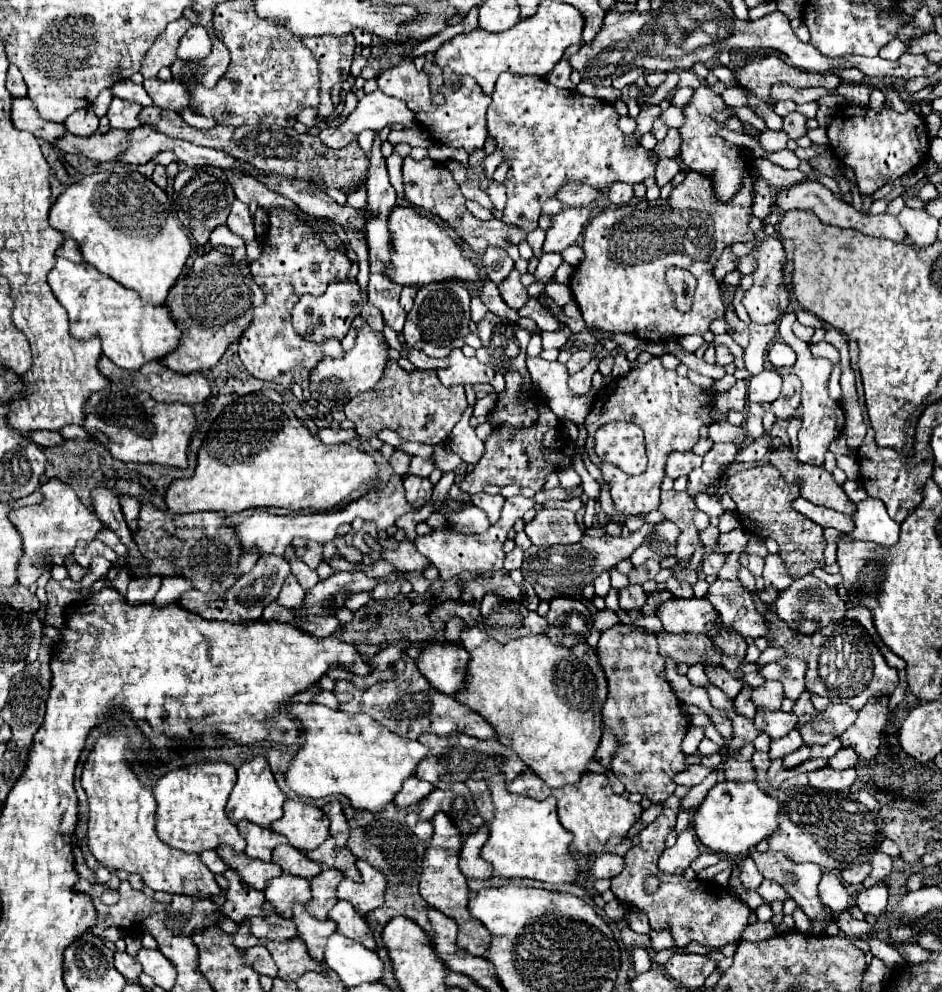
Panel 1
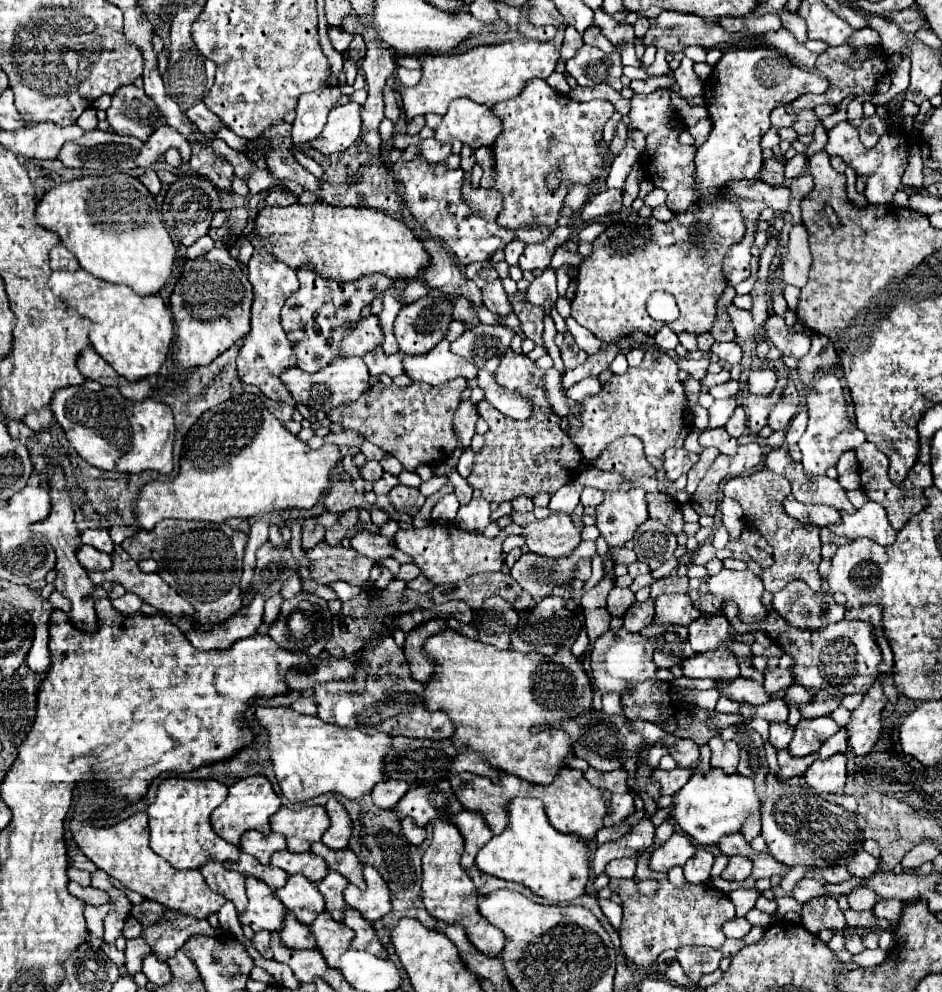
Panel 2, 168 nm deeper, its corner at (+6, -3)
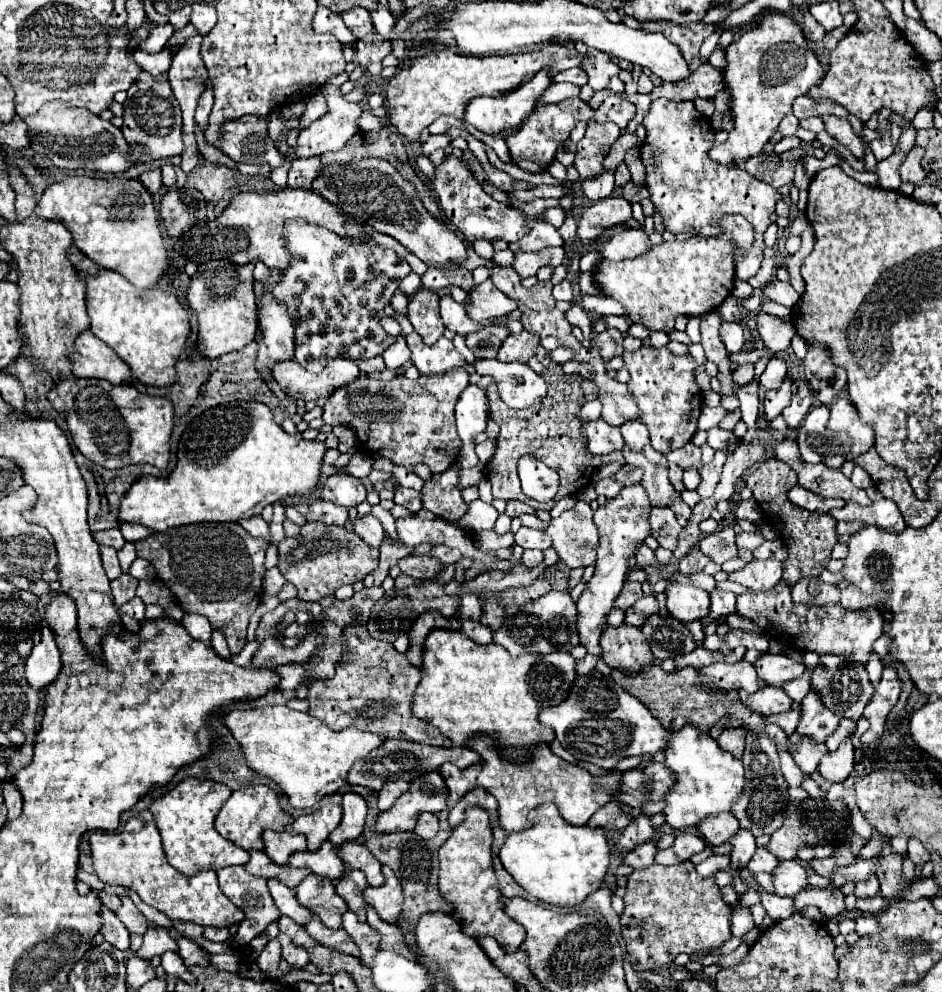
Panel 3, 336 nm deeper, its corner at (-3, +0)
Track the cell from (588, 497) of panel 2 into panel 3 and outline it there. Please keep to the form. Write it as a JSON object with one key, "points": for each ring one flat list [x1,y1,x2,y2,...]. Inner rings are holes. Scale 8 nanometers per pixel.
{"points":[[616,477,602,479,602,481,594,483,594,487,596,487,596,493,598,495,604,495,606,499,612,499,612,497,616,497,622,491,622,483,616,481]]}

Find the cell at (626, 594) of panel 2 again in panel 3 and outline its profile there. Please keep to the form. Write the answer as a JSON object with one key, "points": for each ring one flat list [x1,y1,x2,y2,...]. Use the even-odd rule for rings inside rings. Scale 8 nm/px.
{"points":[[626,581,626,585,622,587,622,591,620,591,620,595,616,597,616,601,614,601,614,607,618,607,618,609,622,609,622,611,626,611,628,607,632,607,638,599,642,599,642,585,640,583,634,583,634,581]]}

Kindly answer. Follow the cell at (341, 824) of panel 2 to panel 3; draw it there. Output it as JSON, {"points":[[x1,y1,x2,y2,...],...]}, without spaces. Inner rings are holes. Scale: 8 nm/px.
{"points":[[350,791,342,797,342,809,344,809,344,817,328,837,336,847,354,841,356,837,362,835,364,819,366,819,366,801,362,795]]}

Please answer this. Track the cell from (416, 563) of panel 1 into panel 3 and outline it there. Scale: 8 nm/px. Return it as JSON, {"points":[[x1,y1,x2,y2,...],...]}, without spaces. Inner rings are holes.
{"points":[[370,513,354,521,354,533,358,533,370,547,380,547,382,537,384,537,384,529,380,521]]}

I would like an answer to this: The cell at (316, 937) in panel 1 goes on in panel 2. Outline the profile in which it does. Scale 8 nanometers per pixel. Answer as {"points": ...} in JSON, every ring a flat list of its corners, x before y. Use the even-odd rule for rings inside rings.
{"points":[[321,912,313,924,309,924,311,936,317,942,317,950,323,954,329,968,337,968,337,960,341,952,349,950,349,942,353,938,353,930,341,922,331,920,327,912]]}

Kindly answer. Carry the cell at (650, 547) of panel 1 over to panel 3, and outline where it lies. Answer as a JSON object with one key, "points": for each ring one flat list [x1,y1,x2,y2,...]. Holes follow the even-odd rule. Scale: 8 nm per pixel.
{"points":[[662,507,652,509,652,513,650,513,650,527,652,527,652,535,658,539,660,547,674,551,682,527,678,525,676,515,672,513,672,509,670,507,666,507,666,509,662,509]]}

